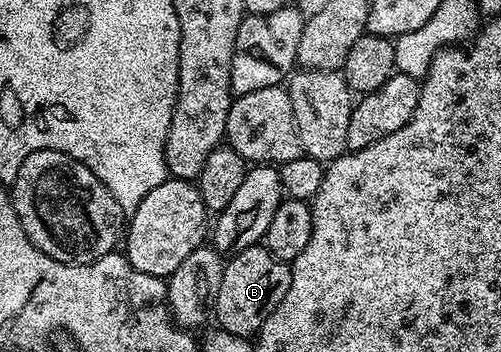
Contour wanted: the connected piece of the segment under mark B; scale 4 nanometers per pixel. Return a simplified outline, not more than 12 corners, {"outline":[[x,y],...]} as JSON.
{"outline":[[264,245],[225,260],[212,315],[257,336],[288,293],[290,264]]}

